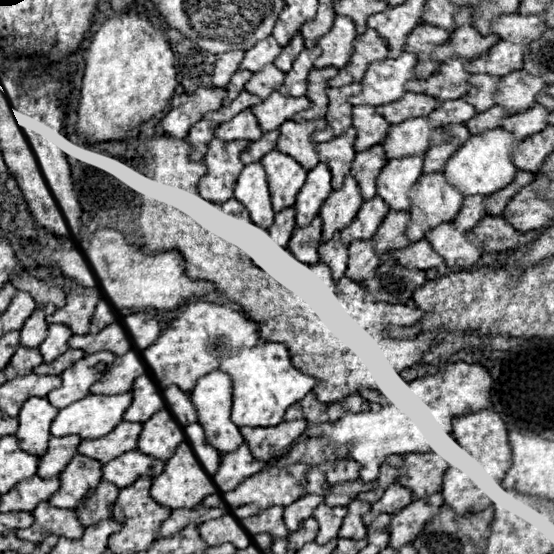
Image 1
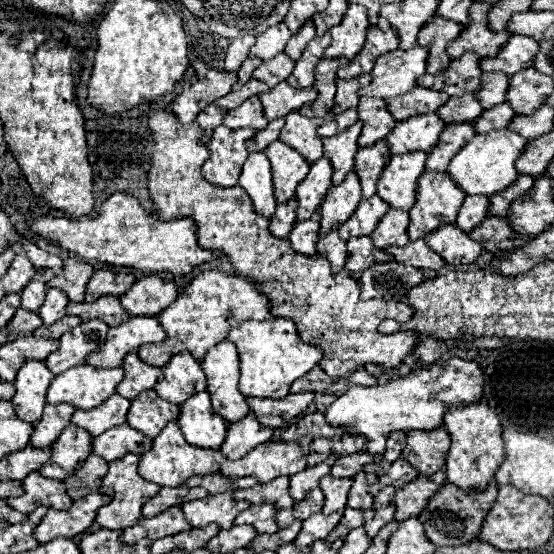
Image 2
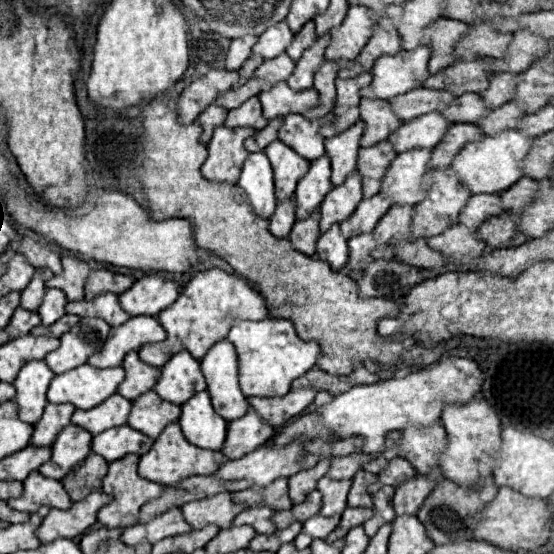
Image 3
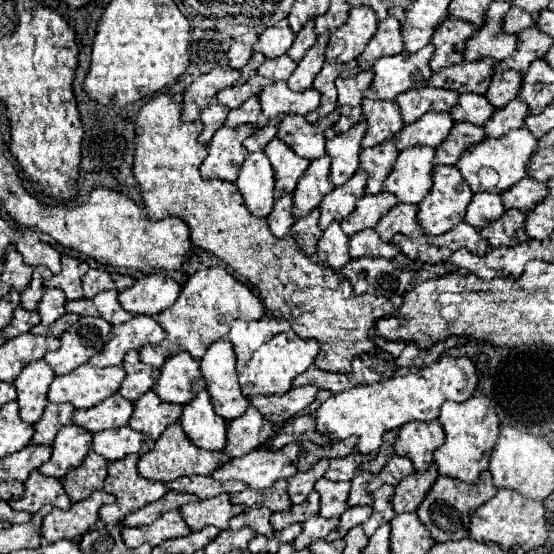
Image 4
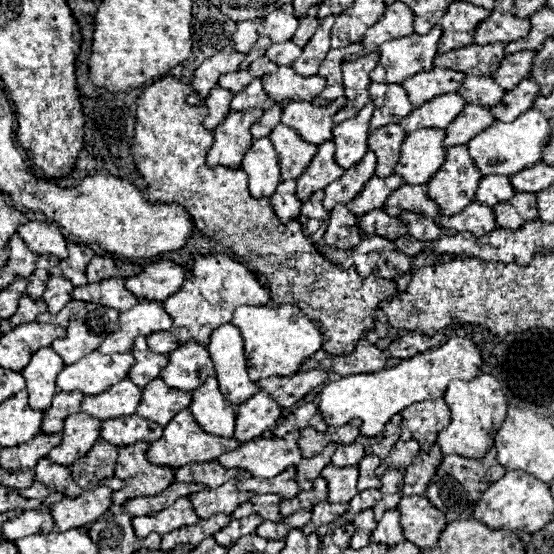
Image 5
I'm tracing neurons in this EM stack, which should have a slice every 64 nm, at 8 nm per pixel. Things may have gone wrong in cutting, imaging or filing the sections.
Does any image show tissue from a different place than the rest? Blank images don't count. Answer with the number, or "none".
none

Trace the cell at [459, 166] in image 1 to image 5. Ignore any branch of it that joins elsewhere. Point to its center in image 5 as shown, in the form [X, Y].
[505, 148]

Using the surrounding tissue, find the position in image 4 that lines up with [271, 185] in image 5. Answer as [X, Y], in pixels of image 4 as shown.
[266, 200]

